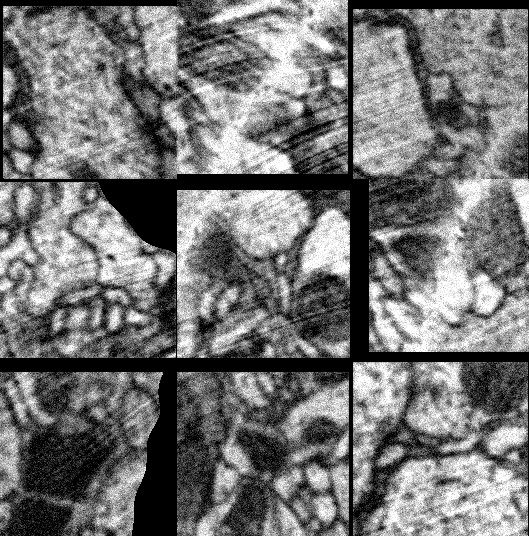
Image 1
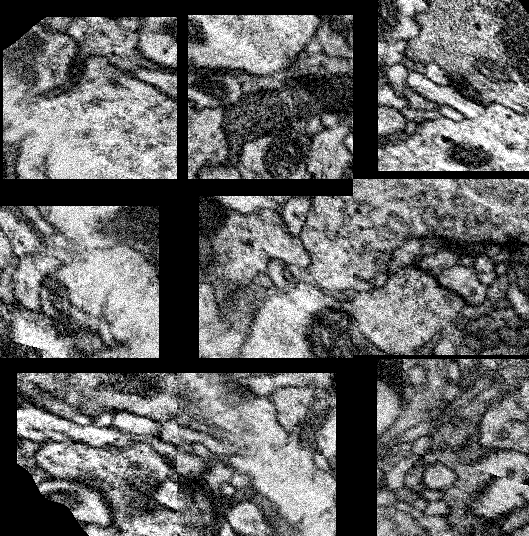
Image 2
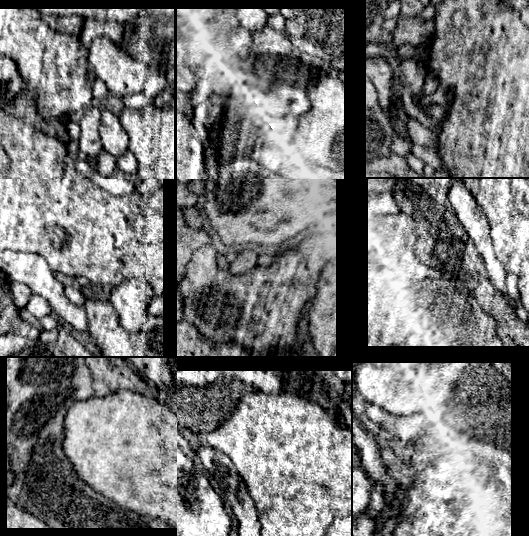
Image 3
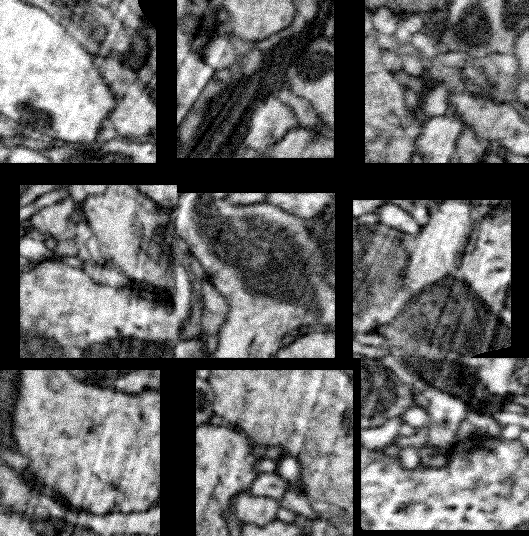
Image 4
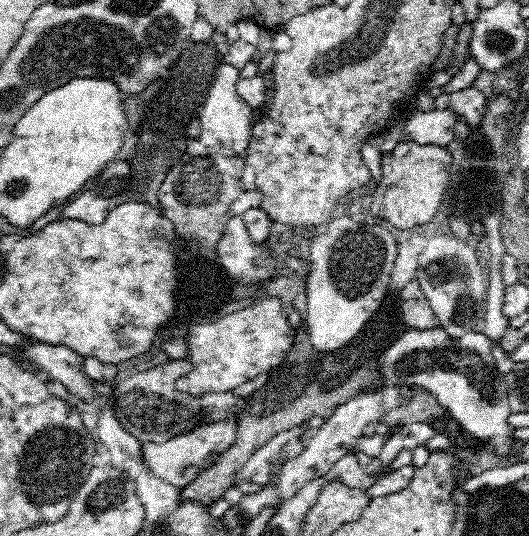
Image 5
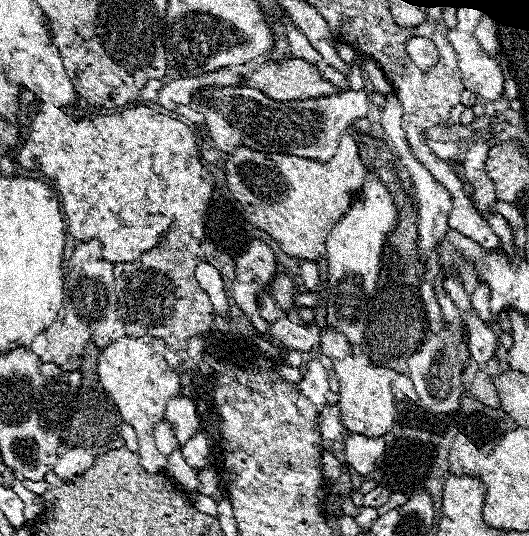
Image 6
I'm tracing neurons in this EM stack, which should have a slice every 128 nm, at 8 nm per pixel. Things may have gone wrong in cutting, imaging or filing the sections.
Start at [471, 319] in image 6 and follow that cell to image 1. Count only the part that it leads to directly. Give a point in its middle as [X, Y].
[292, 535]

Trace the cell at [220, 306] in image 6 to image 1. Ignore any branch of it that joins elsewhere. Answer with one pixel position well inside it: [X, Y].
[206, 299]

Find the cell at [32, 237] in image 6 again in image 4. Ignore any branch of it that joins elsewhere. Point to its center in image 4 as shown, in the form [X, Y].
[23, 66]

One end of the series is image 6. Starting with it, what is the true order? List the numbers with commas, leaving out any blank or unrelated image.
6, 1, 5, 2, 3, 4

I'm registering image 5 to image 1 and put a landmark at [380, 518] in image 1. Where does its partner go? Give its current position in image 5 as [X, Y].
[12, 264]

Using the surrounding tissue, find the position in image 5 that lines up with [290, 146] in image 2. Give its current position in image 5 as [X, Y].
[197, 160]

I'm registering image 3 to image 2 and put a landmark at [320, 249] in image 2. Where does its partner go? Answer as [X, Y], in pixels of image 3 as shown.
[187, 263]

